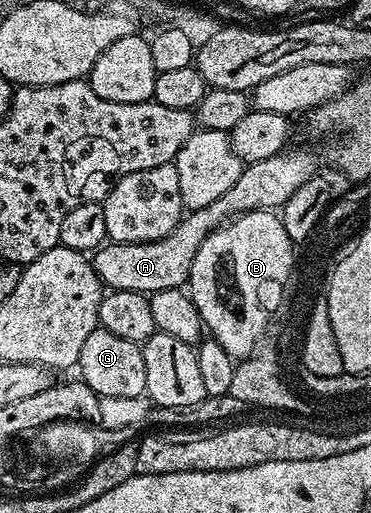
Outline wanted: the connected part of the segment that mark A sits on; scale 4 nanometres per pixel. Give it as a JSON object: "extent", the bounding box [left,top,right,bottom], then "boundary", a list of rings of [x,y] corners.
{"extent":[93,149,319,296],"boundary":[[[287,149],[276,156],[268,156],[268,160],[256,160],[243,165],[240,180],[224,192],[212,204],[204,204],[204,208],[191,210],[176,228],[155,242],[112,242],[93,251],[94,271],[98,274],[103,287],[124,292],[140,292],[147,296],[156,292],[164,292],[168,288],[182,288],[189,283],[192,272],[192,260],[196,260],[196,252],[200,252],[200,244],[208,240],[214,230],[219,230],[225,223],[240,214],[253,210],[277,211],[309,178],[319,173],[318,162],[310,150]]]}

